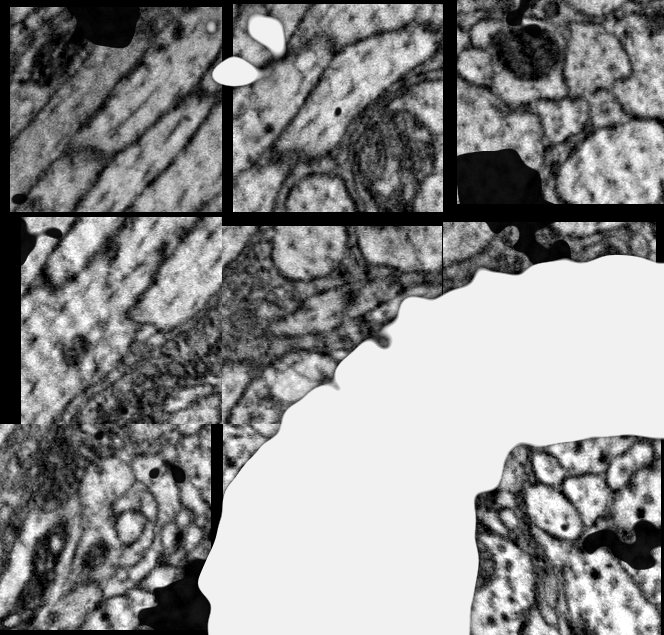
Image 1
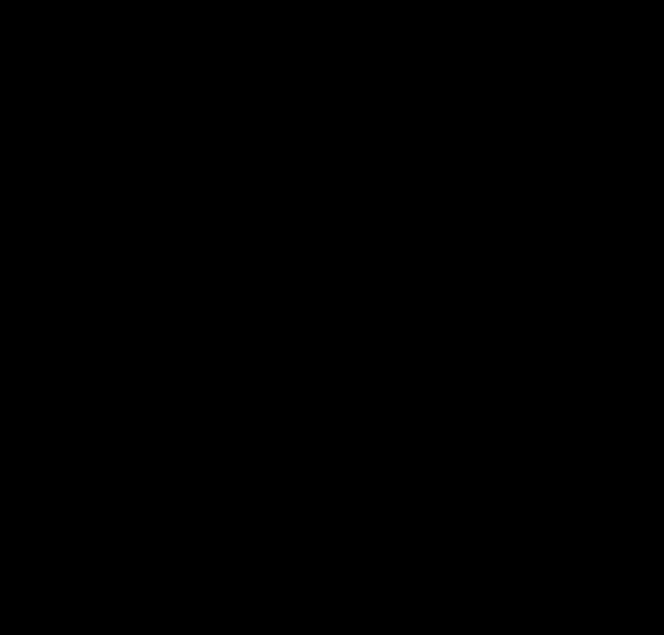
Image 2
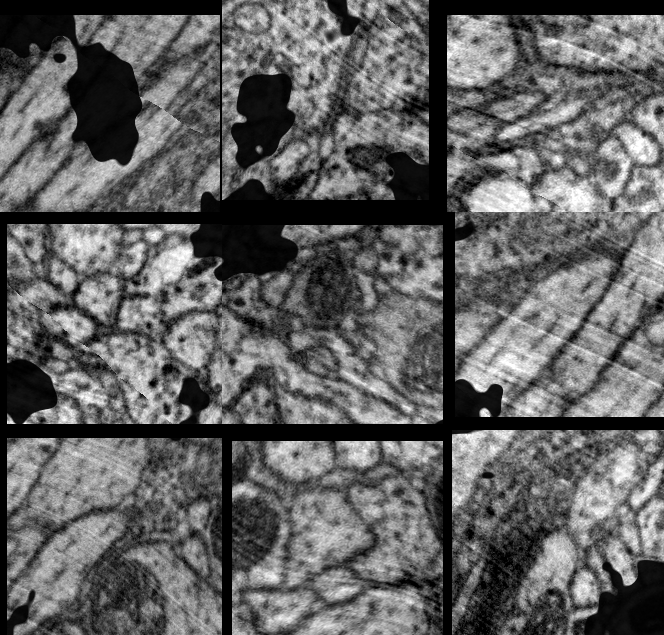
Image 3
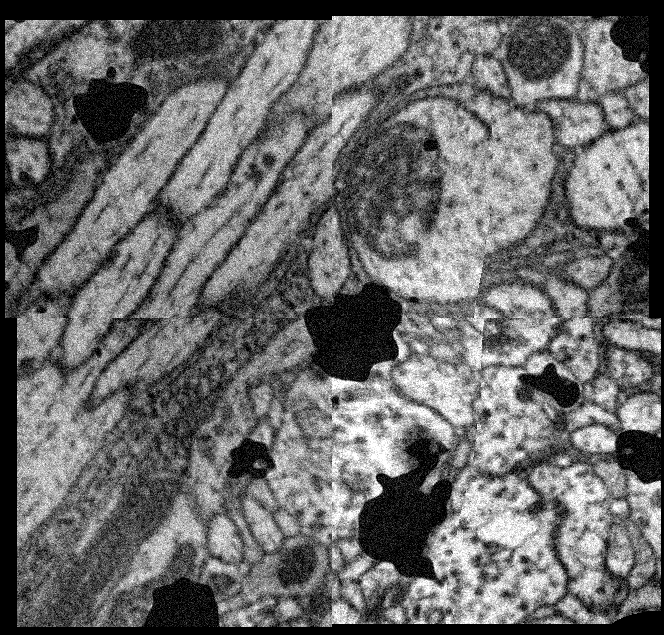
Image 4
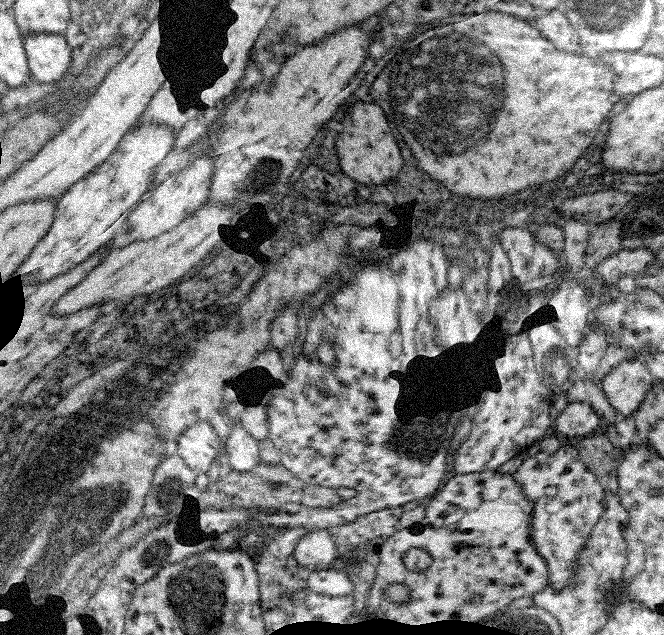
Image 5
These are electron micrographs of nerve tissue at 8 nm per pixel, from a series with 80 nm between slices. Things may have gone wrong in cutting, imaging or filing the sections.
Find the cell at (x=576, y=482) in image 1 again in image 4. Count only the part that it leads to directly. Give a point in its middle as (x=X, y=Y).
(x=644, y=414)

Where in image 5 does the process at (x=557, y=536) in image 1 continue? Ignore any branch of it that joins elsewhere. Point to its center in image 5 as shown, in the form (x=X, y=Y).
(x=576, y=421)

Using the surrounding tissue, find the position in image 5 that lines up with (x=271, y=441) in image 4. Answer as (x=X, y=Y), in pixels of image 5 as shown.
(x=280, y=369)

